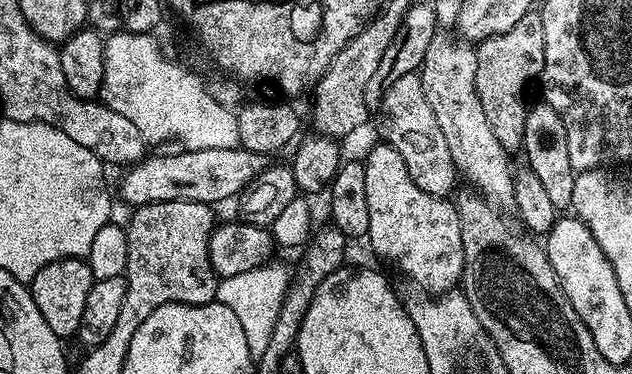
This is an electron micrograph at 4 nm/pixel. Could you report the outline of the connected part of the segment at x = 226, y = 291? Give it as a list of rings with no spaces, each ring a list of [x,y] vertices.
[[[270,261],[247,273],[227,277],[217,285],[216,302],[227,305],[227,309],[235,313],[235,318],[239,320],[239,325],[247,336],[247,349],[251,349],[254,357],[259,357],[267,350],[267,341],[271,341],[271,329],[275,329],[275,321],[279,321],[279,309],[289,288],[291,271],[277,262]]]

